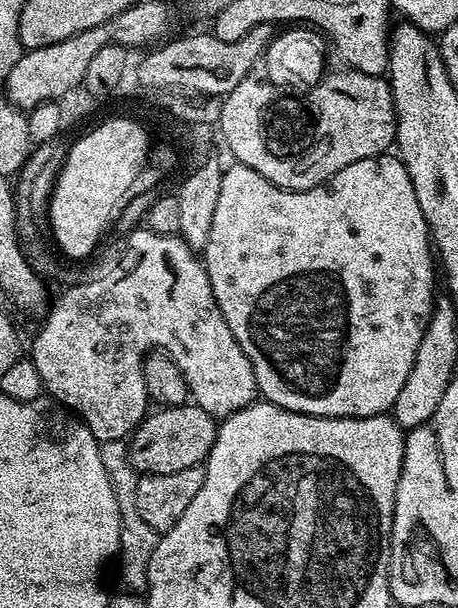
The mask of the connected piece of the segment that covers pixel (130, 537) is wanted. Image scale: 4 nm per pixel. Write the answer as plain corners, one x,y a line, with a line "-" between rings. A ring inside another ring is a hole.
110,440
100,443
100,455
102,465
110,476
110,484
114,488
114,496
118,500
120,509
120,549
118,551
118,563
120,562
120,582
125,591
144,592
148,588
148,565
150,556
156,547
158,531
150,528
142,516
138,516
136,507
136,489
141,475
128,462
127,453
116,454
116,449
121,449
121,440

